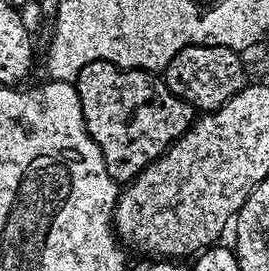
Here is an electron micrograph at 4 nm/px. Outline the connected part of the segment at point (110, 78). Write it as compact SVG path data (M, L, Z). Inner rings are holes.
M95 61L82 67L74 84L86 131L102 151L106 171L117 183L131 183L151 161L158 160L194 120L193 106L175 97L163 80L147 69L119 69L109 61Z

